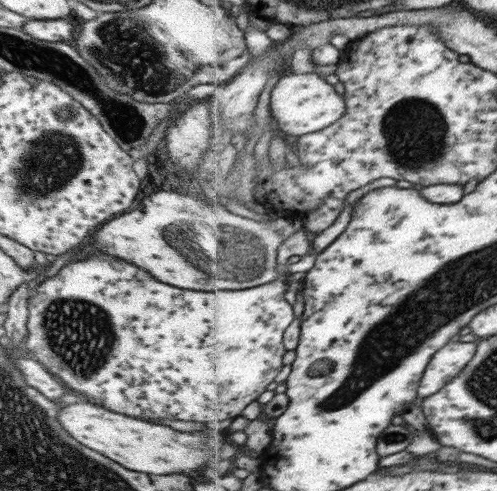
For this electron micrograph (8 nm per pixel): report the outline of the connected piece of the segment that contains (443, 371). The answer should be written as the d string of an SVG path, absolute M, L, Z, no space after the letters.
M452 342L440 354L436 354L436 362L428 368L424 382L420 386L420 396L434 396L446 384L450 384L460 372L476 358L478 344L476 342Z

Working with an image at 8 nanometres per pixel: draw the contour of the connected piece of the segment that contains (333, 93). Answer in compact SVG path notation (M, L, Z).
M286 72L272 94L271 111L276 129L284 135L304 136L336 124L348 110L342 96L330 82L317 73Z

